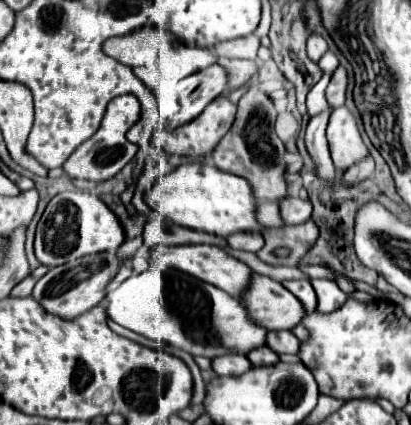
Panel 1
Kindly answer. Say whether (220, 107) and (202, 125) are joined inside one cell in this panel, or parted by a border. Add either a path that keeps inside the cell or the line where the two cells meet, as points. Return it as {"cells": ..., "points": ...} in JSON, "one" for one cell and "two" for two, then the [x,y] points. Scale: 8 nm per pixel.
{"cells":"one","points":[[214,120]]}

